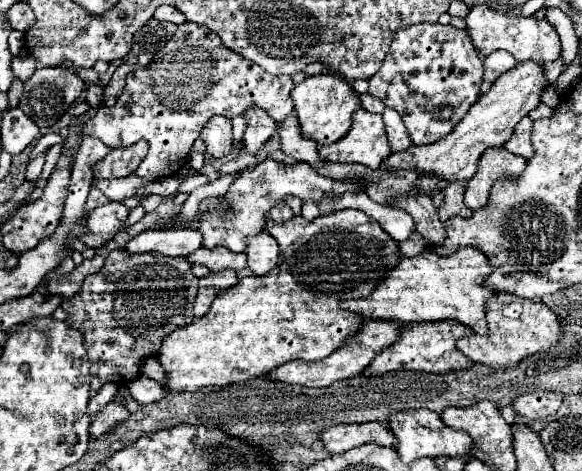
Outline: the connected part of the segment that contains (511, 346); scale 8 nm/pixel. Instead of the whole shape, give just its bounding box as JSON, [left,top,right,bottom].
[457,293,565,369]

